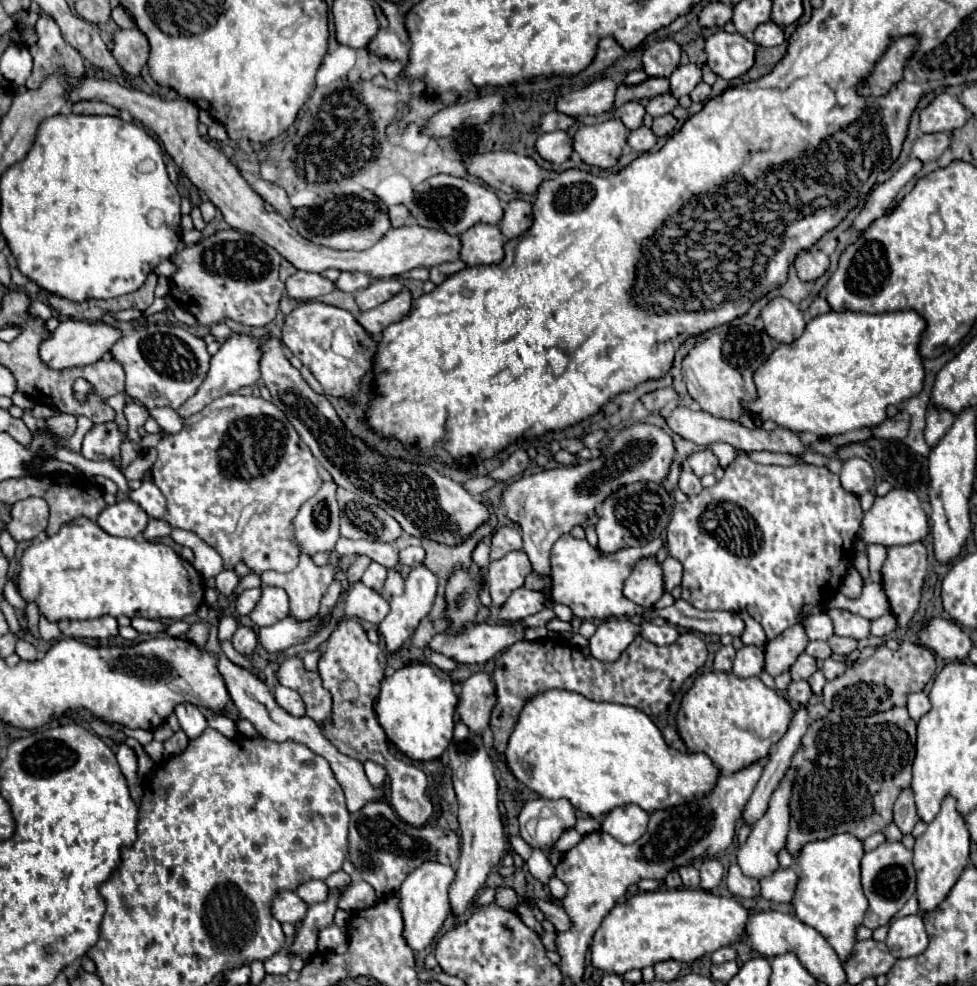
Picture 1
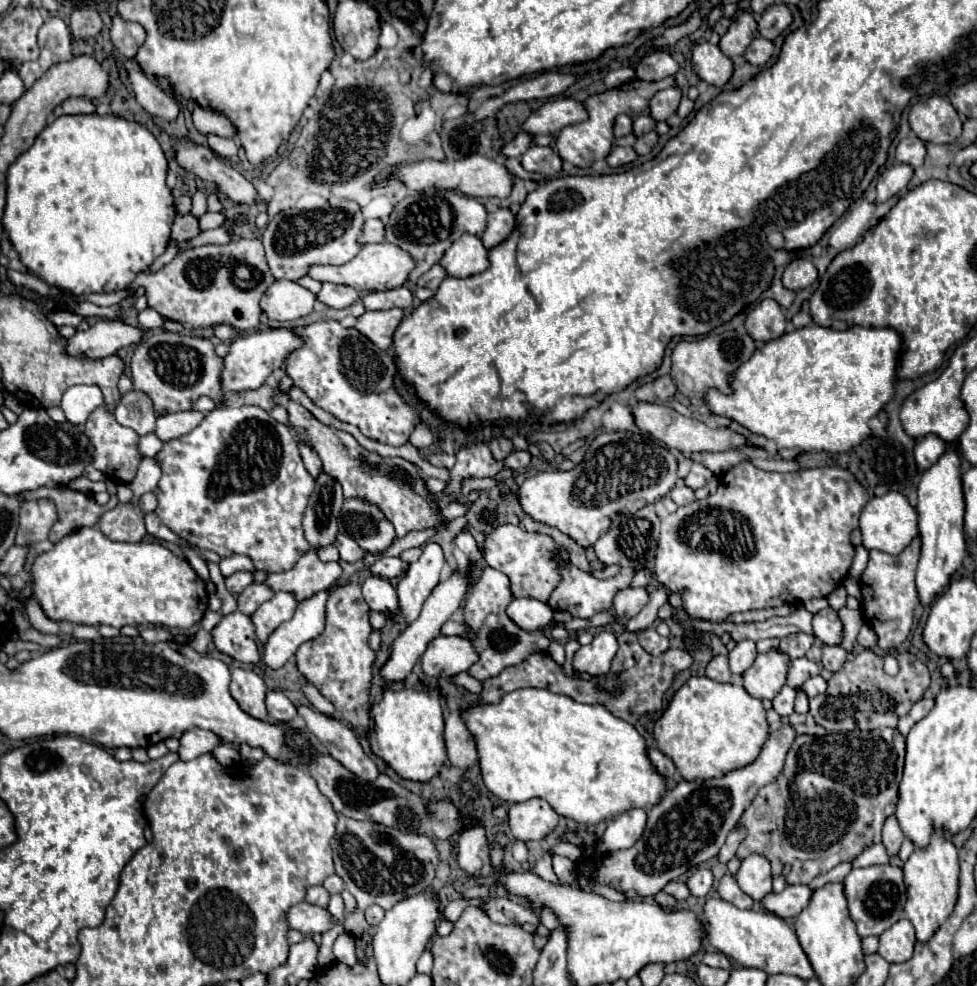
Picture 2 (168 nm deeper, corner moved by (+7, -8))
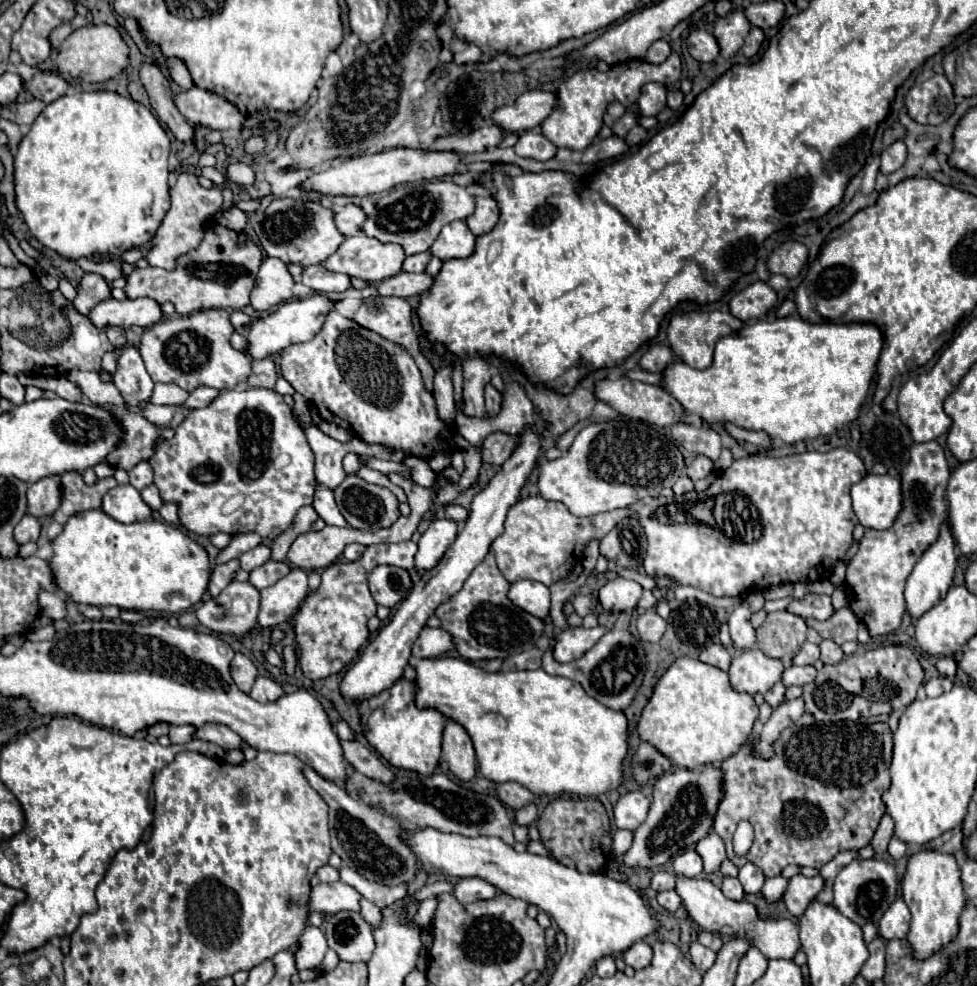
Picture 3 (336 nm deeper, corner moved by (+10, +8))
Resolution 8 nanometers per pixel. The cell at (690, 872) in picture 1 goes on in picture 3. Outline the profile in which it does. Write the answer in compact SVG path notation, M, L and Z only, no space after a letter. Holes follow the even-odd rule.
M663 870L663 872L657 872L653 878L651 878L651 888L653 890L671 890L675 888L677 884L677 874L671 872L671 870Z

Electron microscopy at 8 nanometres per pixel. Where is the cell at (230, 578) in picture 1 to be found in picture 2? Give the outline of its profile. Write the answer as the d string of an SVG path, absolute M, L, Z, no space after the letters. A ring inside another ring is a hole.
M236 572L230 578L226 578L226 588L232 594L240 594L252 582L254 582L254 572Z

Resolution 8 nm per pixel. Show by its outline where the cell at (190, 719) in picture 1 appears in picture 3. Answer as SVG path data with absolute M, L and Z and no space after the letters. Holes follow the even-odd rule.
M213 722L203 724L203 726L197 726L193 738L195 738L195 740L207 740L207 742L219 744L219 746L225 748L225 750L241 748L241 744L243 744L243 740L241 740L233 730L229 730L229 728L223 726L223 724L213 724Z

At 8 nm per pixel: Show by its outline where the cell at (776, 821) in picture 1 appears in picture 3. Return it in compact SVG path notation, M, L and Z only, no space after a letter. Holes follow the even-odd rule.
M747 862L743 868L739 868L739 876L737 876L743 884L743 890L747 894L757 894L761 888L763 888L763 882L765 882L765 876L763 876L763 870L751 862Z

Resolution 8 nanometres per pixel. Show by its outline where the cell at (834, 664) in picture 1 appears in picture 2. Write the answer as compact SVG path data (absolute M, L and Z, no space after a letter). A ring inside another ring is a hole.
M814 676L814 678L810 678L808 682L804 682L800 690L802 690L802 692L808 696L808 698L818 696L818 694L826 692L826 680L824 680L822 676Z

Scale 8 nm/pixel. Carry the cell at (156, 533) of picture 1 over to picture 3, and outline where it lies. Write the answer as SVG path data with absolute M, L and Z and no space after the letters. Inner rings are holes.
M155 484L147 486L145 490L141 490L141 498L143 498L143 502L145 502L151 510L159 510L159 508L163 506L163 502L161 502L161 498L159 498L159 490L155 488Z

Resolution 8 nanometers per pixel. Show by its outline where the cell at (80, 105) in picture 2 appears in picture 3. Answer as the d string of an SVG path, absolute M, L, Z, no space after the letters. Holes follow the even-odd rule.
M37 72L31 78L31 82L27 82L25 86L37 100L45 104L61 98L71 90L71 84L65 78L61 78L59 74L47 74L47 72Z

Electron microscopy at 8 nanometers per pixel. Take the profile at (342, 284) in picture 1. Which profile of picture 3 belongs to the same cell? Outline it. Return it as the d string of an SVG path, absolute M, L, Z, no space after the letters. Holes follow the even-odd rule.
M321 264L315 266L307 266L303 270L303 280L305 286L313 288L315 292L345 292L347 288L351 288L351 278L347 274L337 274L331 272L327 268L323 268Z

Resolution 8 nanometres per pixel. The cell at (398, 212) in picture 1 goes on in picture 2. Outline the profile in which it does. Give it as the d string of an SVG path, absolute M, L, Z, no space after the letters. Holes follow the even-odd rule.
M366 220L362 226L362 236L358 238L360 244L372 244L384 240L384 224L380 220Z

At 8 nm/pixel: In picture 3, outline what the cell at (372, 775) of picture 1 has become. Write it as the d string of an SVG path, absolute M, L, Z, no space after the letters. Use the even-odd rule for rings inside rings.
M341 740L341 748L345 754L345 760L357 768L361 774L371 776L375 780L383 780L383 784L389 784L393 780L393 772L373 754L369 748L365 748L357 740Z

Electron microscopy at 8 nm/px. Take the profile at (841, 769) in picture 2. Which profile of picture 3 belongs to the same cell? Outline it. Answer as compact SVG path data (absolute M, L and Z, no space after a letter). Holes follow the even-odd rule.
M847 722L841 726L789 726L783 730L777 740L775 752L777 756L771 760L761 760L755 756L747 756L749 746L729 756L723 766L725 780L725 798L719 804L719 812L715 816L715 832L725 840L727 858L737 866L745 862L759 864L765 876L779 876L787 864L797 866L813 866L821 868L833 860L837 852L843 850L859 850L865 848L877 826L881 816L885 814L885 804L881 800L883 792L889 788L889 766L893 756L893 732L887 722L859 724ZM741 820L749 820L755 828L755 840L751 850L745 856L737 856L733 852L733 832Z

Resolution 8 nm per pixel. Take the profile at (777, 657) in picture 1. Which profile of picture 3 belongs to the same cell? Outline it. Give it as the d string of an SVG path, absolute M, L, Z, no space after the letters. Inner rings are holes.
M749 648L731 660L729 678L737 692L765 694L783 674L783 662L779 658L769 658L759 648Z

